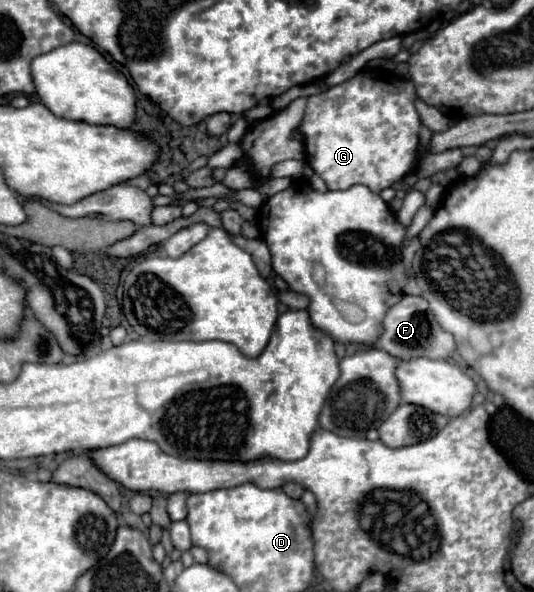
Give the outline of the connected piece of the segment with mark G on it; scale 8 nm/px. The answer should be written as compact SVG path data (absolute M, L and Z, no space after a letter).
M365 72L345 80L321 94L309 96L305 118L301 122L301 132L305 136L307 162L319 174L329 190L347 190L349 186L363 184L373 192L381 192L395 182L403 180L417 166L415 148L419 144L419 114L413 106L415 88L411 80L391 78L377 80L373 76L365 76Z

